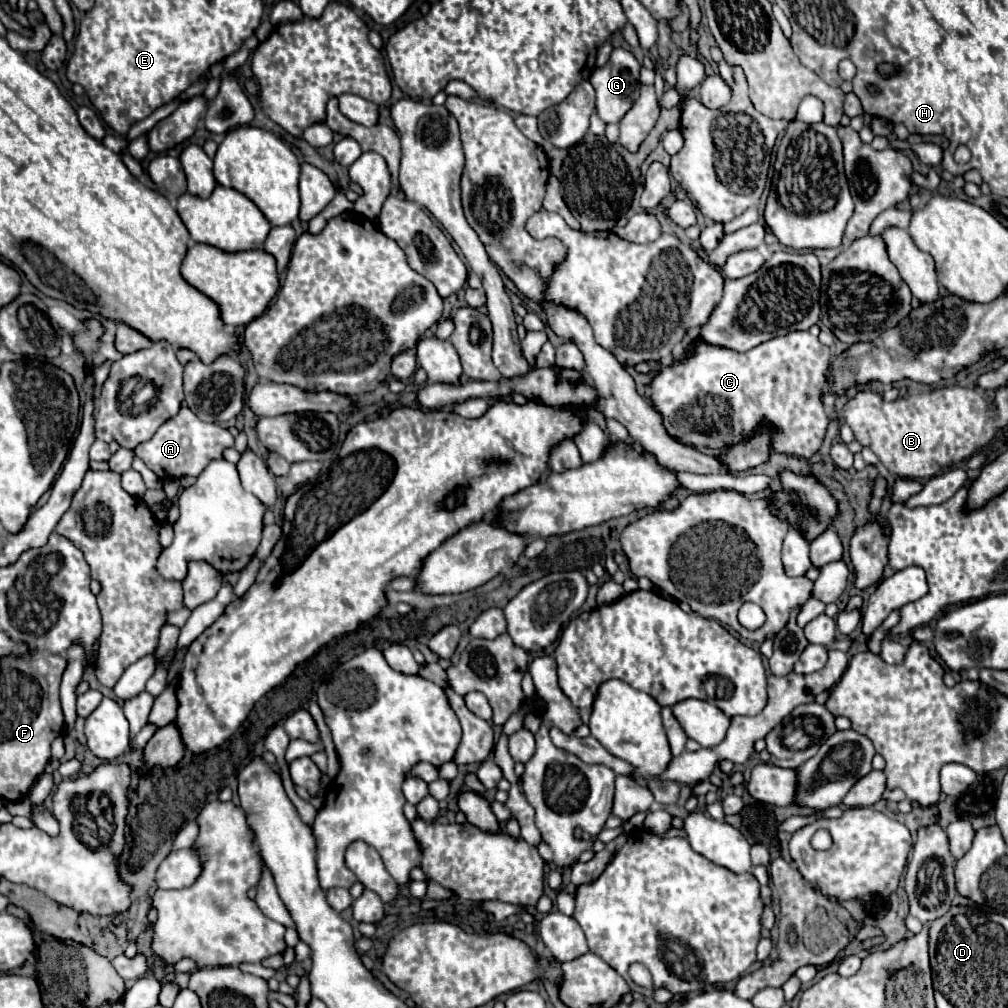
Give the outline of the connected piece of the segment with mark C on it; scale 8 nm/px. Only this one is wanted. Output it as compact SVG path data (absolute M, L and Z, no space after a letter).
M790 332L762 342L748 352L736 352L726 350L724 346L710 346L696 334L686 338L682 346L688 350L686 356L670 364L660 364L656 376L648 384L652 406L662 416L662 424L672 438L678 438L678 442L686 446L704 446L722 454L730 446L750 438L750 434L758 432L764 424L770 430L774 454L800 456L808 460L820 450L828 428L822 394L830 372L830 350L820 344L816 336L810 332Z

